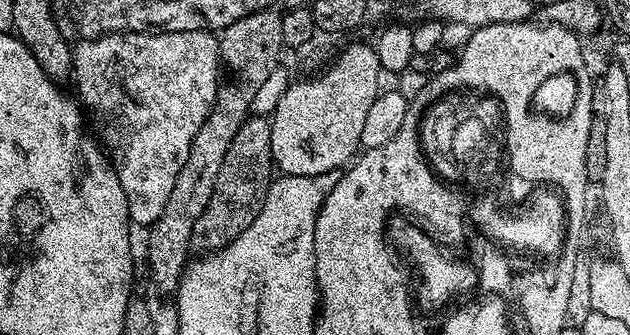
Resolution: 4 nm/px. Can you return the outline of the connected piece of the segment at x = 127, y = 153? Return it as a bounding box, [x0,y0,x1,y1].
[71,32,219,225]

